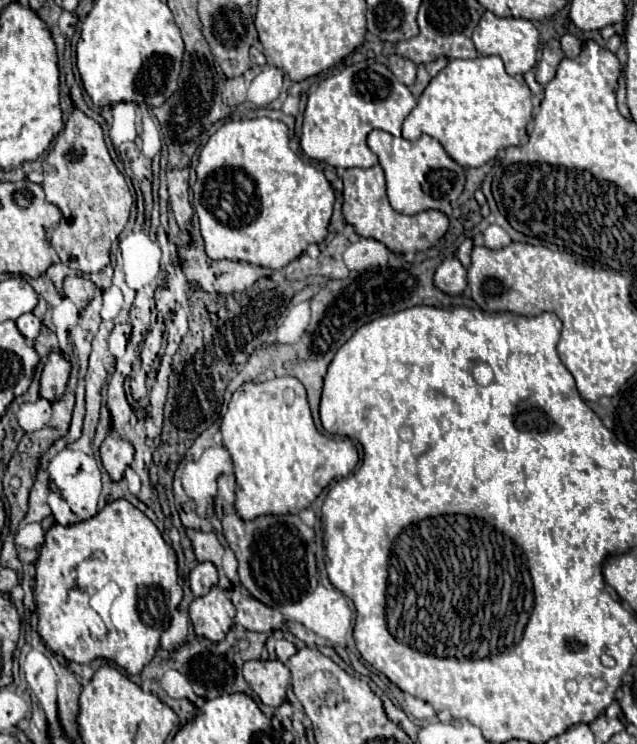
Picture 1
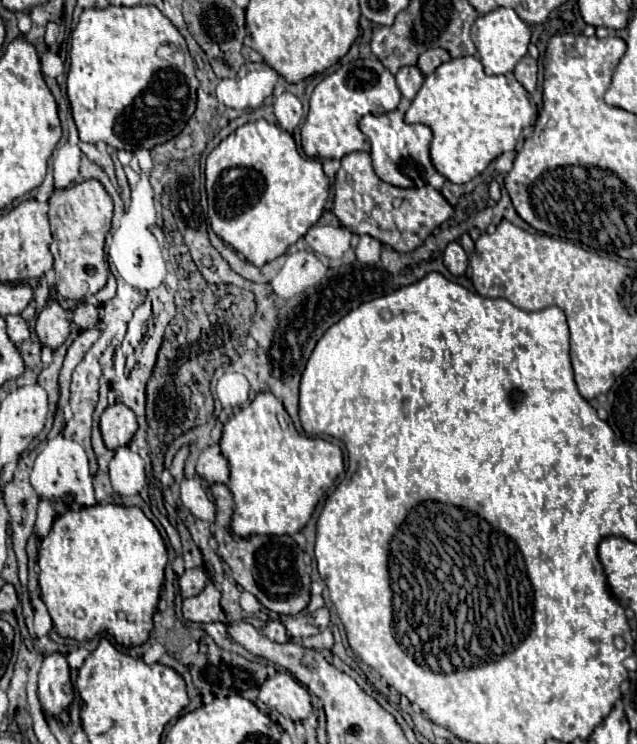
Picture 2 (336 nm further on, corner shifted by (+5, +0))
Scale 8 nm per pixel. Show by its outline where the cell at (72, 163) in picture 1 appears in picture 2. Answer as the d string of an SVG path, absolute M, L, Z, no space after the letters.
M84 180L68 188L56 188L50 196L50 226L54 242L50 252L54 256L56 290L64 300L82 300L96 294L106 284L108 262L104 258L104 236L110 230L112 198L106 188L96 180Z

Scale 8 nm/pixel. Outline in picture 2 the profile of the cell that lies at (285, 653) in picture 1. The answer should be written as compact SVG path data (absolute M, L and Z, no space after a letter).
M268 622L264 628L262 628L262 632L270 638L270 640L274 640L274 642L278 642L278 644L284 644L286 640L288 640L288 636L286 636L286 628L282 626L282 622Z

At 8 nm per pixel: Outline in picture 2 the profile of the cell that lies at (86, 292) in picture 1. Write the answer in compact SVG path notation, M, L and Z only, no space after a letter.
M78 302L76 308L72 310L72 322L80 328L80 330L86 330L86 328L92 328L96 322L98 322L98 310L96 306L88 304L88 302Z

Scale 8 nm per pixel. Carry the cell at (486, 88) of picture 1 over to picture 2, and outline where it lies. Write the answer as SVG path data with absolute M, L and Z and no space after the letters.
M476 56L452 58L424 78L418 96L404 114L406 124L424 124L432 130L430 158L440 174L454 184L466 184L494 158L516 150L522 130L532 122L534 108L524 86L510 76L488 76Z

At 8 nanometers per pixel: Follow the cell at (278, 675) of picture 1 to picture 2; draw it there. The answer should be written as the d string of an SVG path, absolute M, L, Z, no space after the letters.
M288 672L268 676L260 688L258 700L292 720L304 720L312 712L308 690Z

